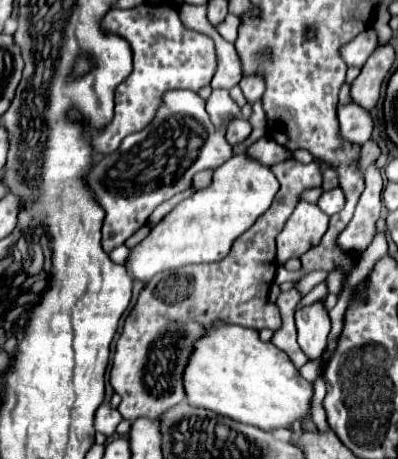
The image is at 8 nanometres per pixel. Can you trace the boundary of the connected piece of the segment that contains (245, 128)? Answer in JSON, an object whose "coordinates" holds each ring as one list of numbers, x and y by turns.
{"coordinates":[[234,118,234,120,230,122,228,130,226,130,226,140,228,140,232,146,236,146,236,144,244,142,244,140,250,136,250,132,252,132,250,122,246,122,246,120,242,120,242,118]]}

